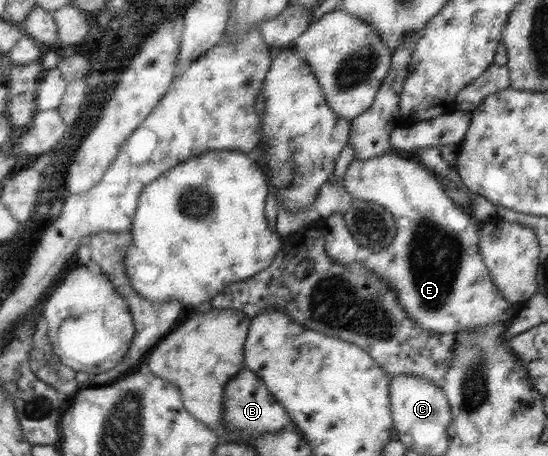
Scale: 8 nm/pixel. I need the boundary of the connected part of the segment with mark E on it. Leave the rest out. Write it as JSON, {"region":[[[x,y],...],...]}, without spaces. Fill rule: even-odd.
{"region":[[[394,150],[366,160],[354,158],[343,177],[344,188],[353,199],[376,202],[390,211],[396,229],[392,244],[384,250],[371,253],[361,264],[378,278],[385,280],[387,286],[394,288],[399,303],[408,312],[408,316],[416,320],[420,328],[426,328],[430,332],[440,335],[456,334],[486,327],[491,322],[507,322],[517,314],[518,306],[504,300],[484,264],[478,248],[480,230],[484,227],[484,222],[457,205],[447,195],[441,181],[416,157],[399,154]]]}

